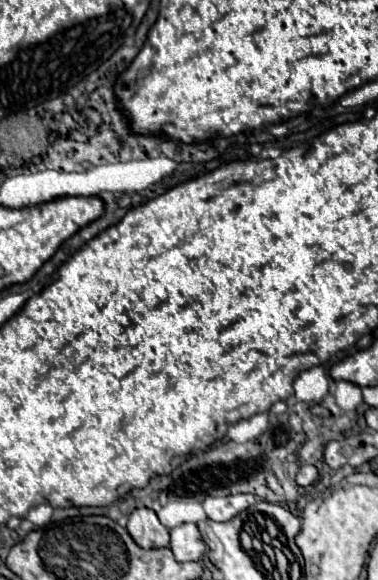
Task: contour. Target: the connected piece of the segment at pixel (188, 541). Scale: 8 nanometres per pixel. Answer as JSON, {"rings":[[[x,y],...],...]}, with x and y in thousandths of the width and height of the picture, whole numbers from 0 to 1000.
{"rings":[[[484,902],[452,912],[452,950],[474,971],[526,967],[542,953],[542,936],[516,902]]]}

